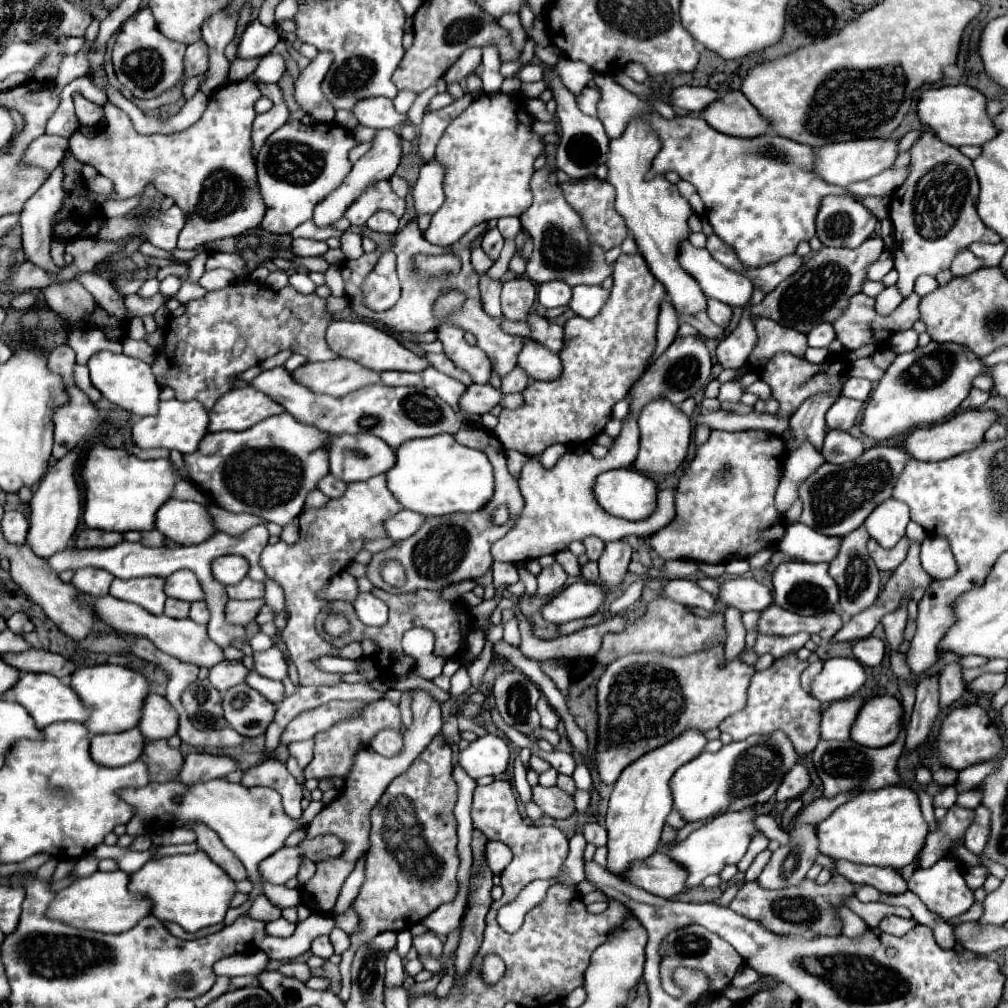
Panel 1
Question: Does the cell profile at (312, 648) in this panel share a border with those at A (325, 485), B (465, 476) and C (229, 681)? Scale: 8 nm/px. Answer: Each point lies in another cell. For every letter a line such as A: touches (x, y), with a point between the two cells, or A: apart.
A: touches (341, 495)
B: touches (392, 492)
C: apart

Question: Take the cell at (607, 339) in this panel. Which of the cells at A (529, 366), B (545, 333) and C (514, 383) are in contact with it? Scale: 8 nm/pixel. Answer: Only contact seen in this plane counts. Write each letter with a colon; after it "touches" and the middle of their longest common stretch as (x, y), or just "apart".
A: touches (557, 377)
B: touches (563, 339)
C: touches (526, 387)

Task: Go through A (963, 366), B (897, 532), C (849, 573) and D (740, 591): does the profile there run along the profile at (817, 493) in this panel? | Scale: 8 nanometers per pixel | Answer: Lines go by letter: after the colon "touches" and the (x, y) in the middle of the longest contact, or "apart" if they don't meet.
A: touches (880, 442)
B: touches (875, 507)
C: touches (852, 530)
D: apart

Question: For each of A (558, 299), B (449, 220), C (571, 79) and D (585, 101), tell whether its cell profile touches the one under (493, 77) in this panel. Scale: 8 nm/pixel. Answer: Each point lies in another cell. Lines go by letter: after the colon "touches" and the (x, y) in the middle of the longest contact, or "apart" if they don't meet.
A: apart
B: touches (492, 92)
C: apart
D: apart

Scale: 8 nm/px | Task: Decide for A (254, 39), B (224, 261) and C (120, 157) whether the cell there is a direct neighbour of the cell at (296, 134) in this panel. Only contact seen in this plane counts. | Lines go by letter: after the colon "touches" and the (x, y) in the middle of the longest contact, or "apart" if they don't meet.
A: apart
B: apart
C: touches (259, 192)

